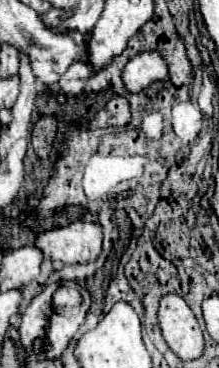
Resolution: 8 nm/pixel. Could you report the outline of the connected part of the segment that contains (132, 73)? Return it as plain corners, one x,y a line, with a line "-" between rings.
141,52
123,68
123,82
129,92
143,92
155,80
167,80
169,70
163,56
153,52

